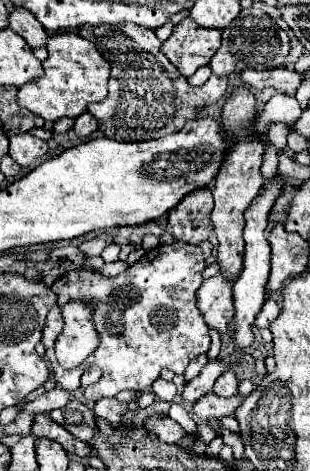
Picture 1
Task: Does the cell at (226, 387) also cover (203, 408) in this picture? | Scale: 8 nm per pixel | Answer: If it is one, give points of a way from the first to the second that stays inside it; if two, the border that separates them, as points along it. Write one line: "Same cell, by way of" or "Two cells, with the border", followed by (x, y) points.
Two cells, with the border (213, 391), (222, 398), (233, 398), (234, 396), (237, 396), (239, 393)

